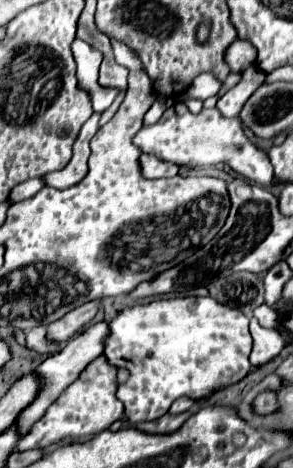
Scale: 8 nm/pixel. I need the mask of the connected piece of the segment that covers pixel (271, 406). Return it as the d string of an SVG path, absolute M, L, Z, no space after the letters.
M265 392L265 394L257 396L257 400L255 400L255 408L257 408L257 412L261 412L261 414L273 412L273 410L277 408L275 394L273 394L273 392Z

